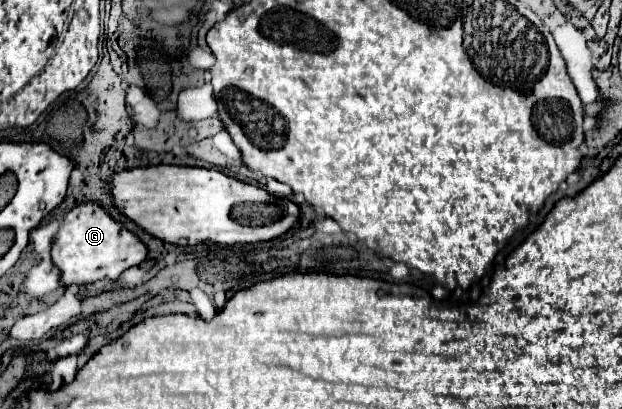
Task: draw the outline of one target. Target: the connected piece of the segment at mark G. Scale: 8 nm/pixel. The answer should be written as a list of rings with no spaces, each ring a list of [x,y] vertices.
[[[96,202],[80,204],[72,208],[52,242],[52,264],[60,270],[60,284],[72,286],[72,284],[94,284],[104,278],[116,280],[124,270],[138,266],[146,258],[146,246],[124,226],[108,216],[104,208],[100,208]]]

